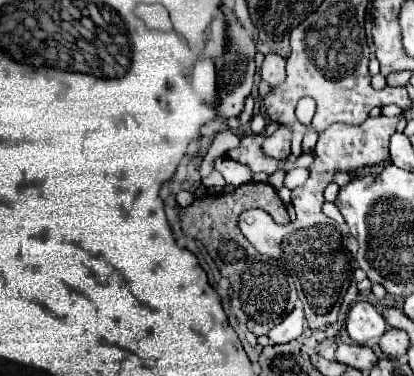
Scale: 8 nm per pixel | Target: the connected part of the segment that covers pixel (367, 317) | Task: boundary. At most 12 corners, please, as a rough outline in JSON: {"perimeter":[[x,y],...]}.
{"perimeter":[[371,303],[349,309],[345,327],[367,345],[385,333],[385,319]]}

